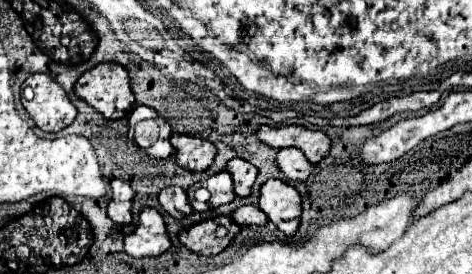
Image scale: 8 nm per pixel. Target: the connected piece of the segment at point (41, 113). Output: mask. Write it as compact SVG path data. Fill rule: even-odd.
M31 75L25 83L35 91L35 99L23 99L23 107L41 131L57 133L75 121L77 107L57 81L49 75Z

